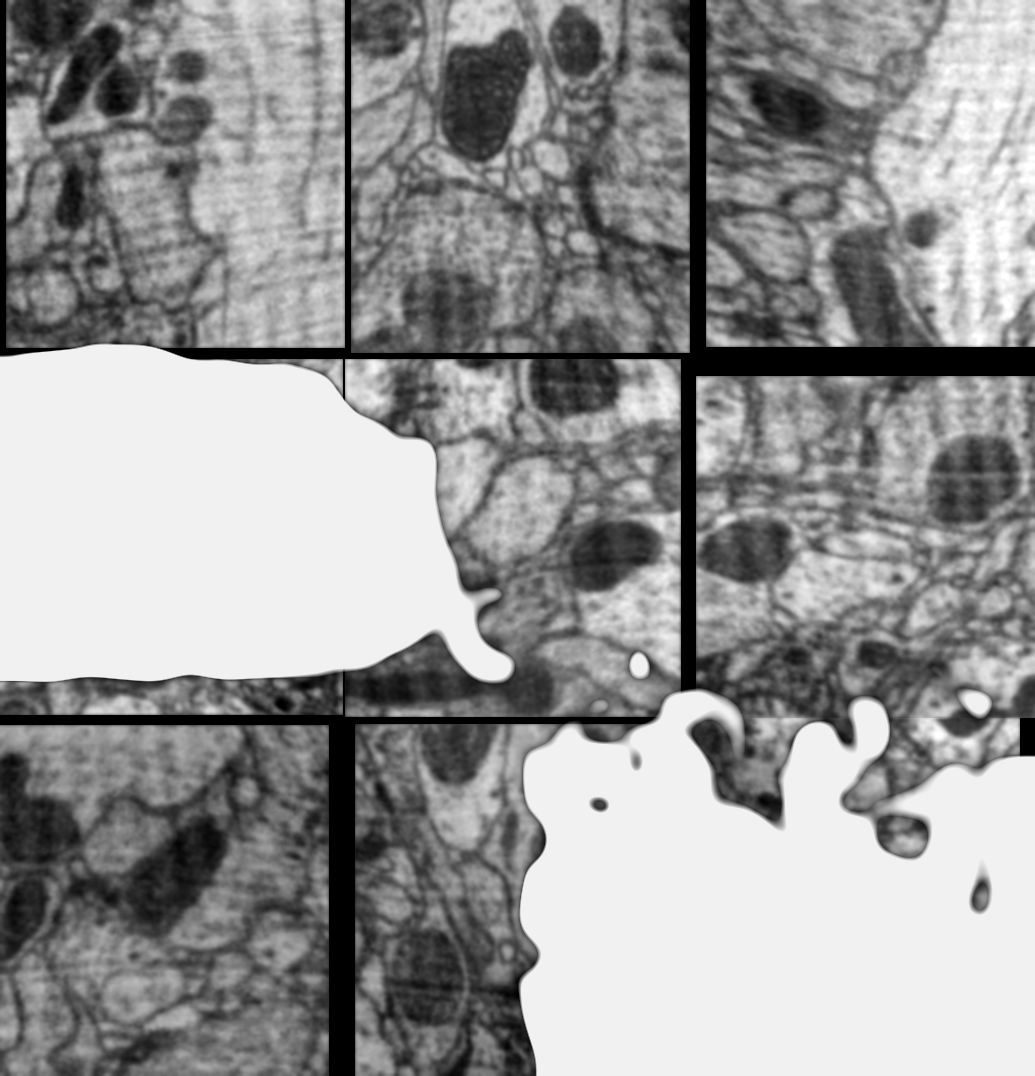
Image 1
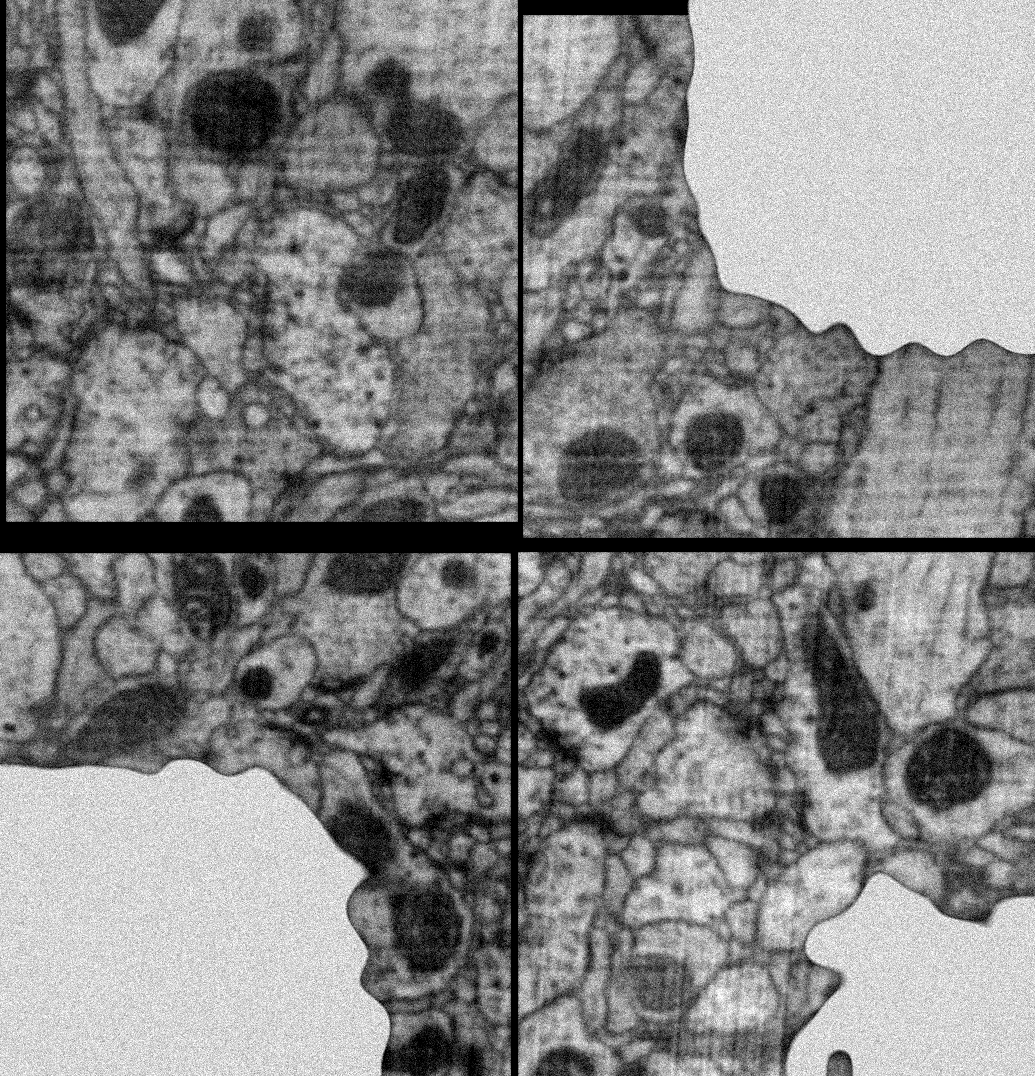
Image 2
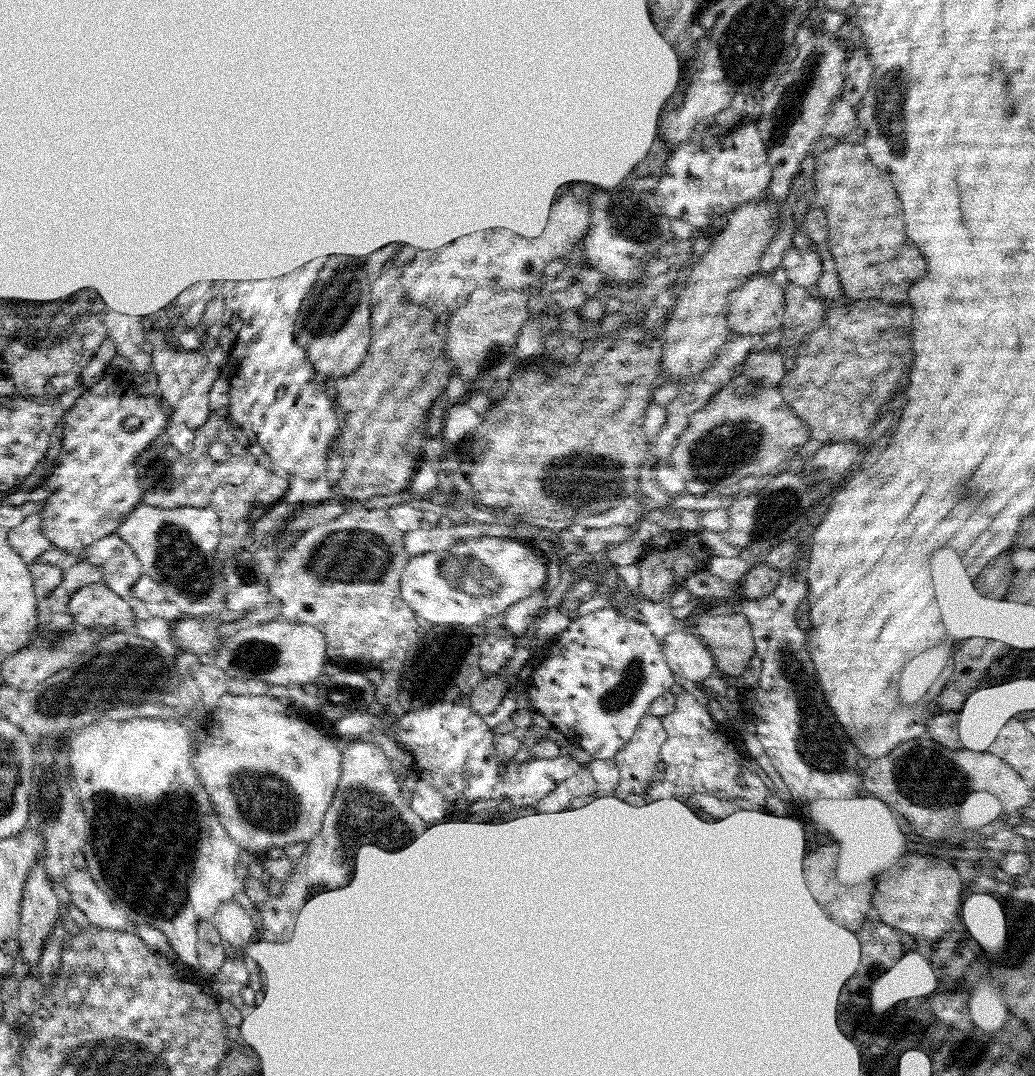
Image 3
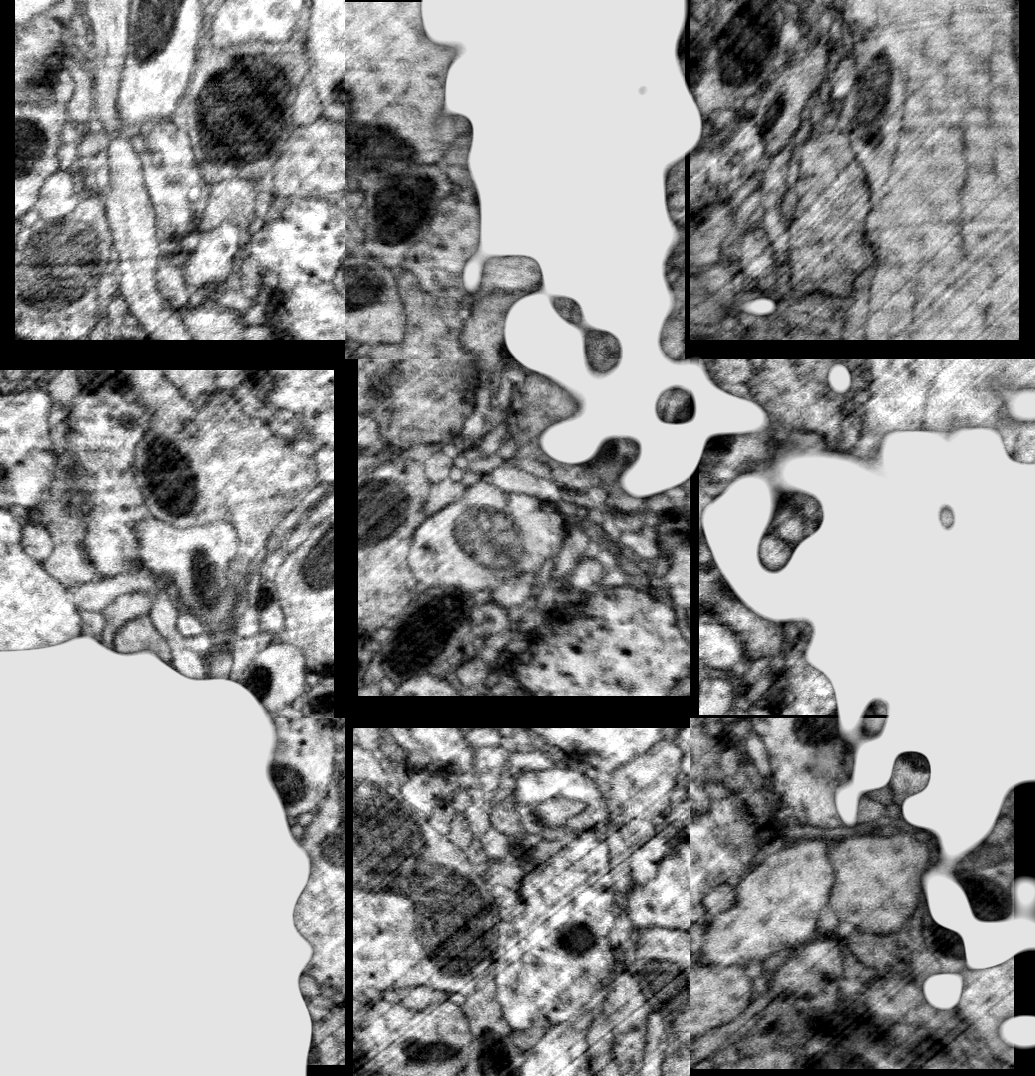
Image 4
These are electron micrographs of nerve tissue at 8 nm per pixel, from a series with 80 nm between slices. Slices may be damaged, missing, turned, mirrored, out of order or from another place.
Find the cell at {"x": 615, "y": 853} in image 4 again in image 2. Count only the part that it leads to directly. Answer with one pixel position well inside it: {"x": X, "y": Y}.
{"x": 619, "y": 882}

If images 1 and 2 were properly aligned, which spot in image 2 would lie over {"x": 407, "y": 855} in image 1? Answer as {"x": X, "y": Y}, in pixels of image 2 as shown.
{"x": 54, "y": 108}

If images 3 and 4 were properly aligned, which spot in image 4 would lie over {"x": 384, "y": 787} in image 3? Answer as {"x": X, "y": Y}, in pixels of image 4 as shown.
{"x": 378, "y": 778}

